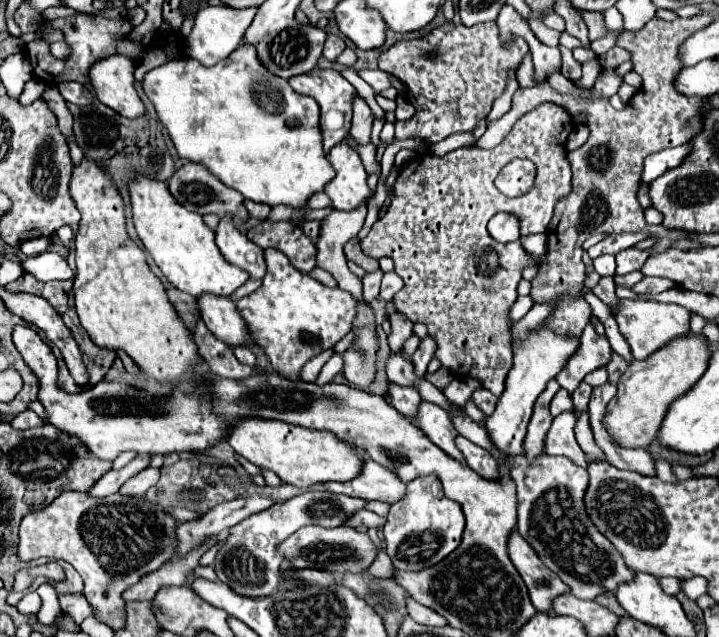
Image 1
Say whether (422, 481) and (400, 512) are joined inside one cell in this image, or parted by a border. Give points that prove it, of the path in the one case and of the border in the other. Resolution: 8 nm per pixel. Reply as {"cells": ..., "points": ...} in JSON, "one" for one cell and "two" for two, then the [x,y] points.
{"cells":"one","points":[[417,497]]}

